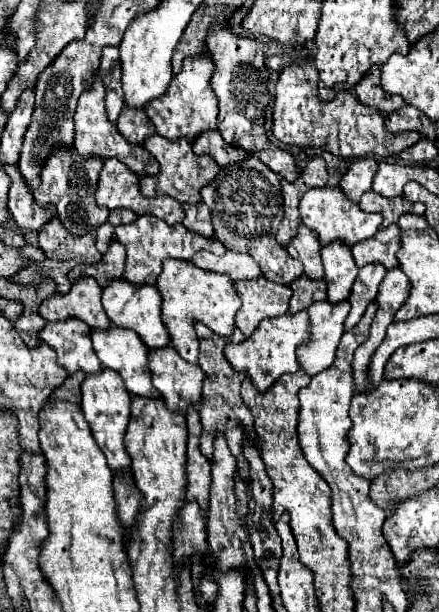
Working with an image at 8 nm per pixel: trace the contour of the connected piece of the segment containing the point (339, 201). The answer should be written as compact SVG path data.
M313 188L313 190L305 192L305 196L299 202L299 212L301 212L303 224L309 230L319 234L321 246L327 246L327 244L339 240L351 248L357 242L371 238L379 230L381 220L383 220L381 214L367 214L357 204L349 202L339 188Z

